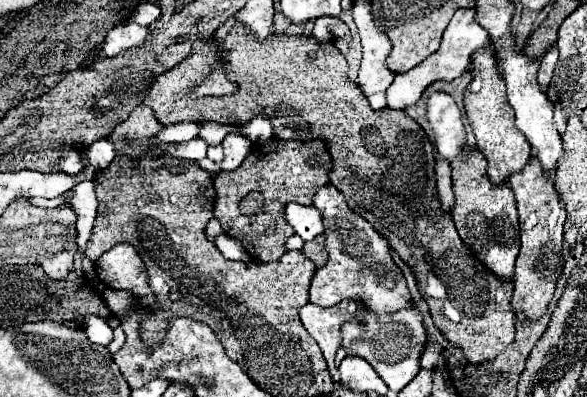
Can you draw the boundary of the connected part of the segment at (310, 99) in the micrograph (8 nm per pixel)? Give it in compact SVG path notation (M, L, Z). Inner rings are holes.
M234 24L232 30L228 32L228 36L226 36L224 40L218 40L218 42L216 42L214 38L208 38L206 42L194 44L194 52L192 52L190 56L186 56L186 60L182 60L180 64L176 64L172 70L168 70L166 74L162 74L162 76L154 82L154 86L152 86L150 94L146 96L144 104L154 110L154 116L158 118L158 122L160 122L162 126L172 126L172 124L178 124L178 122L196 122L196 124L198 124L198 122L220 122L220 124L236 124L236 126L242 126L242 124L248 124L254 116L264 114L264 116L270 118L276 138L282 138L282 140L312 140L312 138L322 138L322 140L328 144L328 150L330 150L330 156L332 156L332 164L334 164L334 170L330 172L330 182L344 194L348 206L350 206L356 214L360 214L362 218L366 218L366 220L376 228L376 232L380 232L380 234L388 240L390 250L394 250L394 252L404 260L404 264L408 264L408 266L414 270L416 280L422 280L422 282L424 282L424 288L426 288L426 284L428 284L428 276L434 276L434 278L440 280L440 284L442 284L442 288L444 288L444 292L446 292L448 304L446 304L442 298L432 298L432 300L428 300L428 306L430 306L430 314L432 314L432 318L434 318L436 328L450 340L450 344L456 346L456 348L460 348L462 354L466 356L466 360L468 360L470 364L478 364L478 362L496 358L496 356L506 348L508 340L514 342L516 316L514 316L514 312L512 312L512 308L510 308L512 282L510 282L510 280L498 280L498 276L494 276L494 272L490 272L490 270L466 248L466 244L462 242L462 238L460 238L458 232L456 232L456 226L454 226L454 222L452 222L452 216L442 210L442 204L440 204L440 198L438 198L438 192L436 192L436 174L434 174L434 162L436 162L436 160L434 160L434 146L432 146L432 142L428 140L428 136L426 136L426 132L420 128L420 124L418 124L416 120L412 120L404 110L382 110L382 112L376 112L376 110L370 108L370 104L368 104L366 96L362 96L362 90L358 88L358 84L354 84L354 82L348 78L348 62L346 62L346 58L342 56L342 52L334 46L334 42L318 42L314 36L306 36L306 34L300 34L300 36L270 34L266 40L258 40L258 38L254 38L254 34L252 34L244 24ZM218 64L222 64L222 70L226 72L228 80L234 82L234 84L238 84L238 92L234 92L234 94L230 94L230 96L214 96L214 98L204 96L204 98L198 98L198 100L188 98L186 92L190 92L190 88L194 88L194 84L198 84L198 80L202 80L202 76L210 76L210 68L218 68Z

